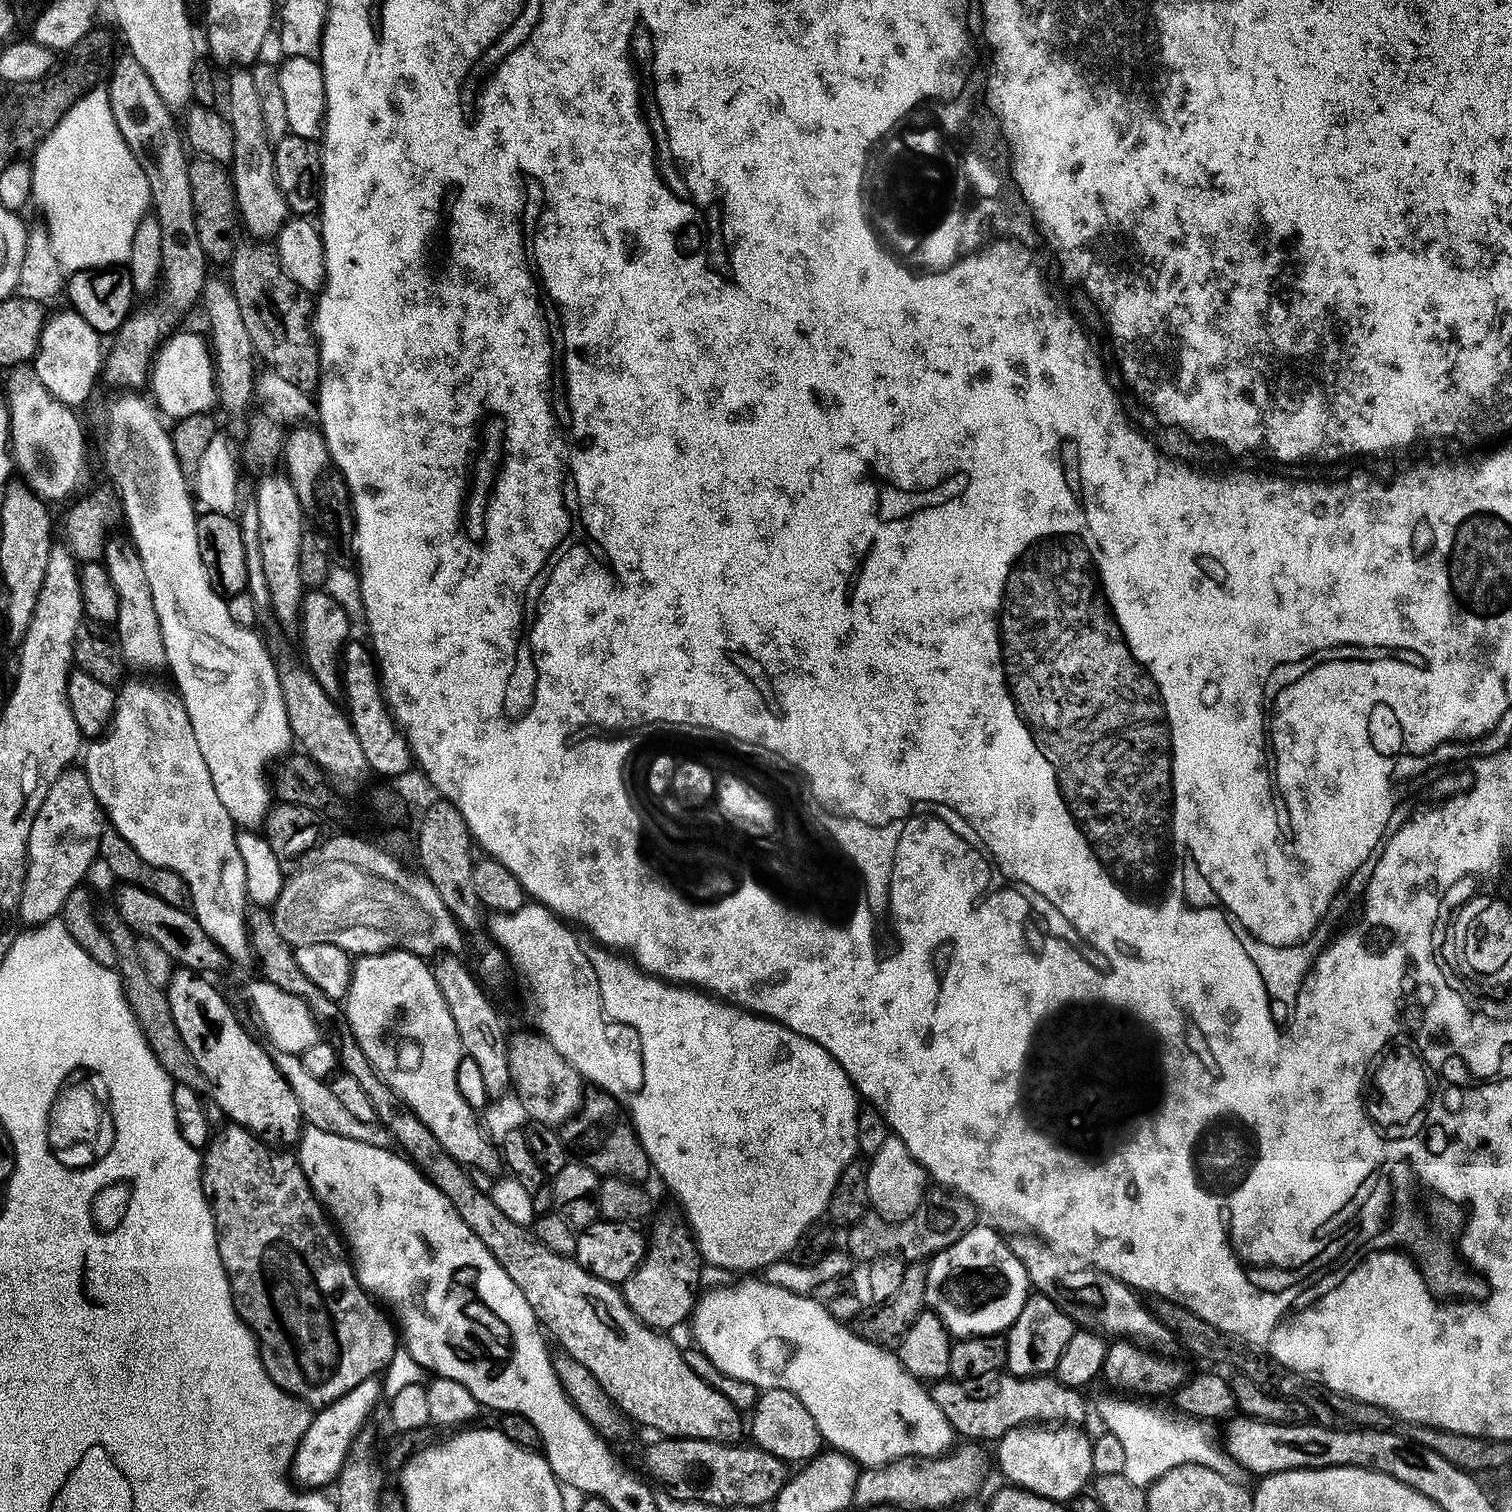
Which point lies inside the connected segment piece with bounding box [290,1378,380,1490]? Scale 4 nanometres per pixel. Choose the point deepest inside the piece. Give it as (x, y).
(320, 1453)

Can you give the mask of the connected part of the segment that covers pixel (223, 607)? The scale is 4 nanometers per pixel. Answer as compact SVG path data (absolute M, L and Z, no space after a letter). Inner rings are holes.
M136 392L121 394L124 395L114 399L106 410L102 452L106 470L114 482L112 486L118 497L122 520L125 520L130 534L129 541L140 560L154 600L154 610L162 630L166 668L172 671L176 679L174 688L185 704L186 714L190 718L198 748L210 770L218 800L226 807L234 824L246 830L254 830L265 823L272 805L272 790L264 772L268 764L270 766L281 759L294 742L275 662L265 641L259 635L256 637L252 628L236 625L230 618L227 599L213 590L198 550L198 514L194 510L194 498L190 485L182 476L169 429L164 428L157 409L149 399L144 400ZM188 583L200 584L204 591L200 600L196 597L195 586ZM211 624L223 624L225 628L208 628Z

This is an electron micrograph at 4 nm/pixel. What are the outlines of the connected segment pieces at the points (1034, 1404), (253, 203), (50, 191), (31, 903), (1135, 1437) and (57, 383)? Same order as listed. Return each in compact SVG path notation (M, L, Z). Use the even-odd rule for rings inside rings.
M1004 1374L1000 1380L1000 1388L994 1400L971 1400L961 1383L952 1378L941 1378L931 1385L932 1401L942 1410L942 1414L951 1422L953 1429L960 1432L972 1442L983 1441L983 1436L994 1435L1000 1438L1009 1429L1036 1422L1039 1416L1048 1412L1049 1421L1069 1422L1079 1425L1084 1416L1084 1400L1077 1389L1061 1384L1059 1379L1049 1378L1040 1374L1035 1378L1021 1378L1011 1374ZM1052 1379L1052 1380L1048 1380Z
M236 70L228 80L228 112L226 119L232 125L234 154L230 161L230 177L235 192L235 207L239 219L248 227L249 237L275 237L290 216L290 200L279 188L275 174L273 145L264 133L262 104L259 102L257 87L252 72Z
M97 86L91 88L91 90L76 100L74 106L59 120L58 126L56 126L36 148L32 156L31 167L31 199L33 205L36 204L44 214L46 220L44 221L44 227L51 242L51 249L63 271L73 274L79 270L99 269L101 267L116 266L125 263L130 254L131 243L134 240L134 232L149 211L151 203L150 192L146 176L144 176L140 164L138 164L130 148L128 148L124 138L122 138L122 134L114 120L114 114L112 114L108 92L105 87Z
M69 767L67 772L55 780L50 786L50 790L46 794L44 799L44 807L38 810L38 814L34 814L34 822L30 826L30 838L28 839L28 867L24 870L24 889L20 895L20 914L19 919L28 923L28 926L39 926L41 924L47 924L48 921L57 919L63 913L64 903L68 895L74 891L75 888L81 887L85 883L84 875L92 868L92 863L97 863L100 855L100 836L104 832L106 827L106 817L104 815L104 809L101 808L99 801L96 800L94 790L90 788L90 782L88 781L87 774L79 767Z
M1144 1407L1135 1408L1134 1414L1138 1418L1136 1423L1132 1422L1128 1426L1128 1436L1126 1435L1126 1462L1122 1473L1132 1484L1145 1489L1158 1478L1156 1472L1168 1473L1168 1466L1177 1468L1182 1464L1205 1465L1208 1469L1223 1471L1226 1464L1230 1462L1225 1454L1219 1439L1212 1437L1211 1430L1205 1421L1196 1420L1187 1429L1176 1426L1172 1421L1152 1416Z
M75 310L60 312L49 319L41 330L40 343L36 348L34 367L36 377L50 390L54 398L69 406L84 404L88 394L102 372L102 336Z

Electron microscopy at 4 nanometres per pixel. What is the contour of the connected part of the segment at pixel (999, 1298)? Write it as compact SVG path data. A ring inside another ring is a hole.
M973 1225L963 1231L955 1243L941 1249L926 1270L925 1305L943 1322L951 1337L957 1339L990 1338L992 1334L1000 1335L1011 1328L1022 1306L1027 1302L1031 1289L1030 1277L1023 1259L1010 1252L1001 1238L988 1226Z

